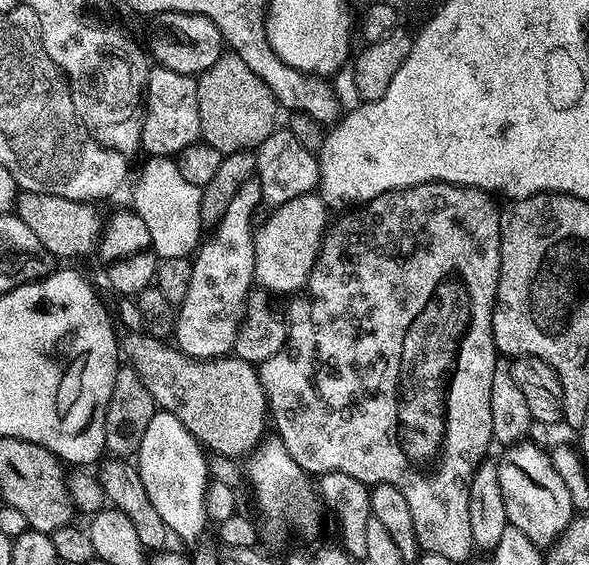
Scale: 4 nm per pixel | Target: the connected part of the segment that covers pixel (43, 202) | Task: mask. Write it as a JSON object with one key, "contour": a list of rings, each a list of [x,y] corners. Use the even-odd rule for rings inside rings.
{"contour":[[[22,190],[16,199],[16,213],[32,233],[40,239],[40,244],[48,248],[55,259],[78,258],[81,254],[95,253],[100,241],[100,218],[89,202],[68,200],[64,196],[52,196],[44,192]]]}

